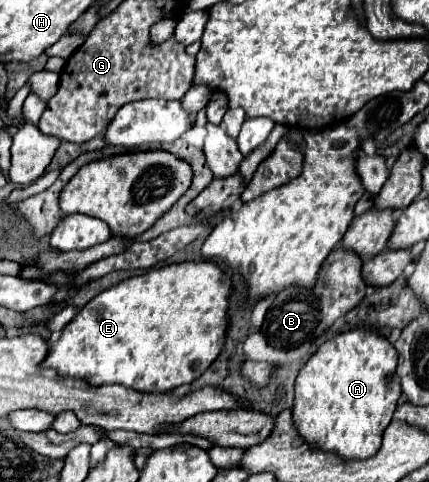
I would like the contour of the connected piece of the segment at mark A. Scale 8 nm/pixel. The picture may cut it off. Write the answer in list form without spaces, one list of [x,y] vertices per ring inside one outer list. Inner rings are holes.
[[[354,329],[320,345],[320,349],[300,369],[296,379],[292,419],[294,427],[298,429],[298,435],[310,447],[314,449],[320,447],[320,451],[336,453],[346,461],[374,457],[374,453],[378,453],[378,447],[382,443],[382,433],[392,421],[392,413],[396,411],[396,403],[402,395],[396,377],[396,363],[398,363],[396,349],[374,331]]]

